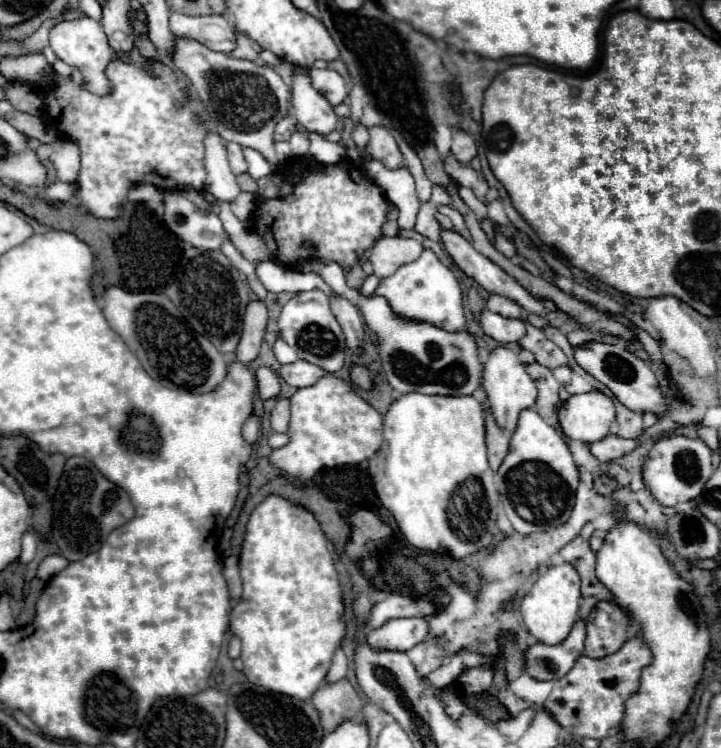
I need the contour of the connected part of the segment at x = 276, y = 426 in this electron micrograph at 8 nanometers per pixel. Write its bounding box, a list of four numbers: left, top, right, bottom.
[270,398,290,432]

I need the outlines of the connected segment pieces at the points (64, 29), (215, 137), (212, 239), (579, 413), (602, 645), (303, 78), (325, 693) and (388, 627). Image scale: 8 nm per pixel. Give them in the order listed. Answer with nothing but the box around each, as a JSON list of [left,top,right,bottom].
[[50,18,114,96],[204,130,240,202],[164,190,226,250],[558,392,614,442],[586,602,632,658],[292,70,338,134],[312,678,360,732],[368,618,428,650]]

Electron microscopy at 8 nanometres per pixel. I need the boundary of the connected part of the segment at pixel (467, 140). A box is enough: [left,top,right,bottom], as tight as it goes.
[452,128,478,164]

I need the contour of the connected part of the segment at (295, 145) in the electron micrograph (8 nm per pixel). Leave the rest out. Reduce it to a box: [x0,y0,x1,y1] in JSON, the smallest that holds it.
[290,132,308,156]

